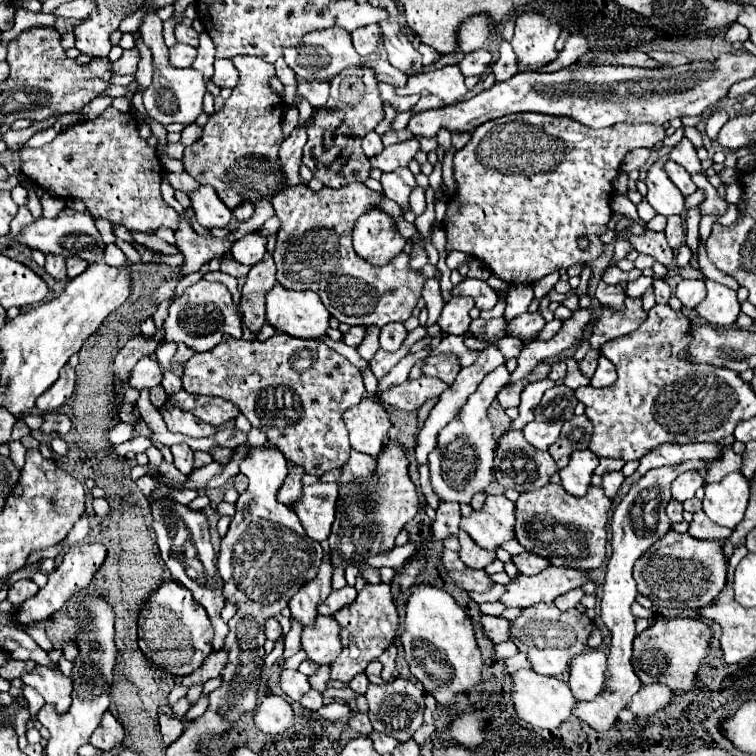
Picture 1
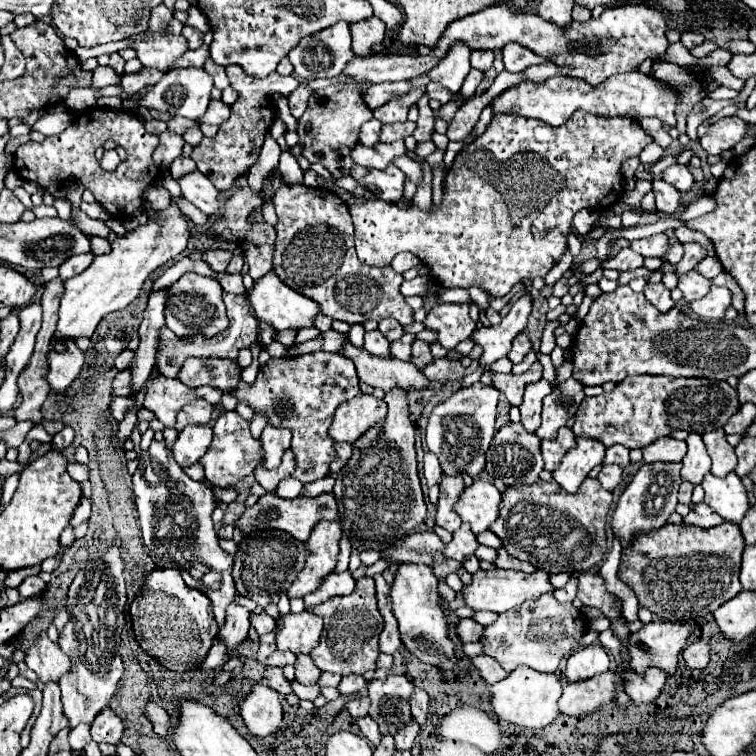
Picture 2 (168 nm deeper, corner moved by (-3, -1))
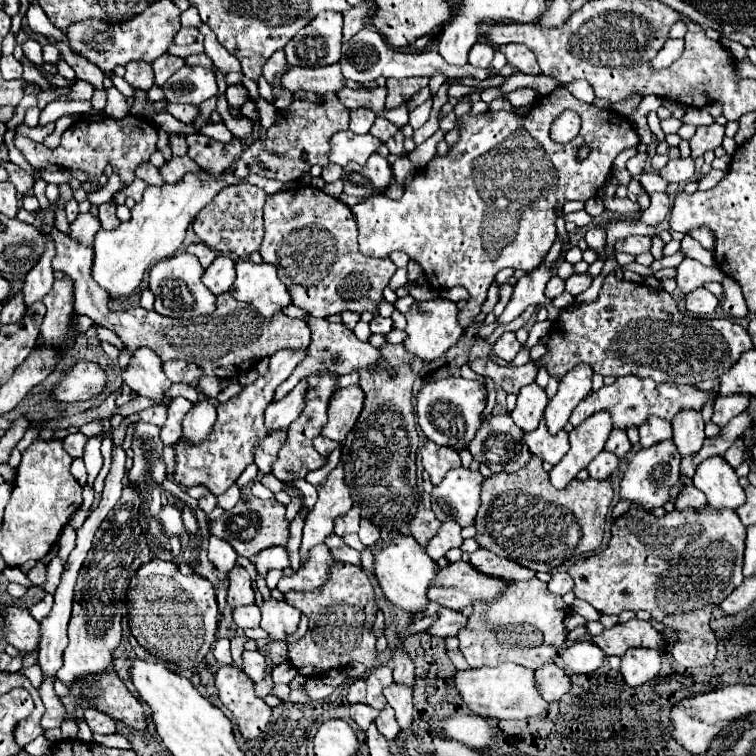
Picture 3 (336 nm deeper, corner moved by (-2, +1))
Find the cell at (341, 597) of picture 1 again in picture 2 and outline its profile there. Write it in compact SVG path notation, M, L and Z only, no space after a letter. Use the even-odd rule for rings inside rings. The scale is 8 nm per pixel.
M349 571L345 573L331 573L319 587L319 591L313 591L309 595L305 595L305 607L317 607L319 603L325 603L327 599L333 597L343 597L343 595L351 595L351 591L355 591L355 579L351 577Z

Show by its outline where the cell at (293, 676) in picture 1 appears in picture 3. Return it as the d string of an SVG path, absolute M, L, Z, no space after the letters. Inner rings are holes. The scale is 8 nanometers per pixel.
M242 651L242 671L254 681L260 683L266 671L266 661L258 651Z

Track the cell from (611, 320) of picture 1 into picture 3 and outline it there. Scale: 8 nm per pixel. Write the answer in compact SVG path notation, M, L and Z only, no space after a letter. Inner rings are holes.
M614 273L604 279L604 285L598 293L598 299L588 305L570 305L560 311L560 315L552 321L548 333L548 353L544 353L536 365L544 367L550 377L562 379L572 367L578 363L588 363L594 373L600 375L636 375L640 379L650 377L658 383L680 383L680 385L696 385L706 379L718 379L722 373L734 365L746 349L752 349L752 341L744 327L732 323L728 319L700 319L692 315L684 315L678 311L676 301L666 291L654 291L648 285L618 281Z

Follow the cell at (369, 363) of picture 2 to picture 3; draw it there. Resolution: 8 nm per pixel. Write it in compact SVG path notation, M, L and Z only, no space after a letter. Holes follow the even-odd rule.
M304 317L306 325L310 327L312 331L312 343L308 347L308 353L306 357L296 365L294 373L276 389L276 395L274 395L274 401L280 401L286 397L286 393L290 393L298 381L302 377L308 377L310 373L320 373L322 369L330 371L330 373L338 373L338 375L346 375L346 373L352 373L356 369L368 369L368 367L374 367L380 359L380 353L376 347L372 347L370 343L364 343L364 341L358 341L358 337L354 337L354 331L348 329L344 323L330 323L328 319L316 319L316 317Z

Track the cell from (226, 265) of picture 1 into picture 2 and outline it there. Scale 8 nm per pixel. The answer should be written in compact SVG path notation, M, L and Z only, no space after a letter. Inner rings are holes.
M215 249L215 251L205 251L203 253L203 261L207 261L213 271L225 273L227 271L227 263L231 261L233 255L235 255L235 251L231 251L231 249Z

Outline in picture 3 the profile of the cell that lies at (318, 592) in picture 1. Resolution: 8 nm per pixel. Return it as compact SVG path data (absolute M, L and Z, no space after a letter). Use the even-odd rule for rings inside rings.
M338 463L326 477L318 489L318 503L308 513L304 523L304 537L300 547L300 557L306 561L308 551L316 543L324 543L328 535L334 533L334 517L344 515L354 505L350 487L344 481L344 469L342 463Z

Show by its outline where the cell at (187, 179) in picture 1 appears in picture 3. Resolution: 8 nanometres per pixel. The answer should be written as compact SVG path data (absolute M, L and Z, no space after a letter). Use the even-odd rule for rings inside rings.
M172 133L170 135L170 149L174 155L186 155L188 145L186 145L186 135L180 133Z

